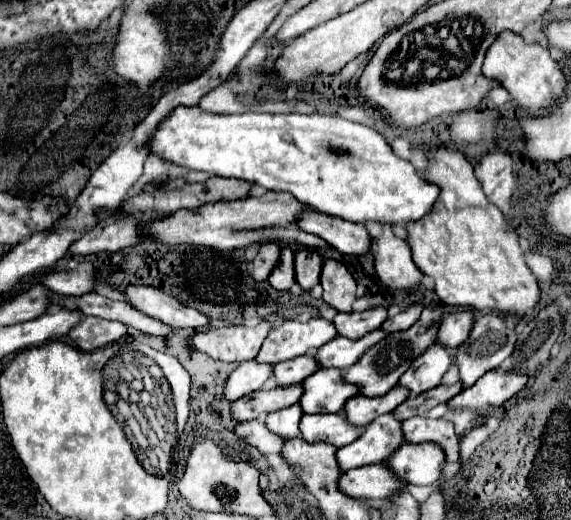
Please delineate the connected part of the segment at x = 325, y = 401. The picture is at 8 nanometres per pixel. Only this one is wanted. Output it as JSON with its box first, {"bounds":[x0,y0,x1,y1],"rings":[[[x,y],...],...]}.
{"bounds":[299,369,357,413],"rings":[[[319,369],[303,385],[303,397],[299,399],[299,405],[303,405],[303,413],[339,413],[349,397],[357,395],[357,387],[343,381],[343,371],[339,369]]]}

